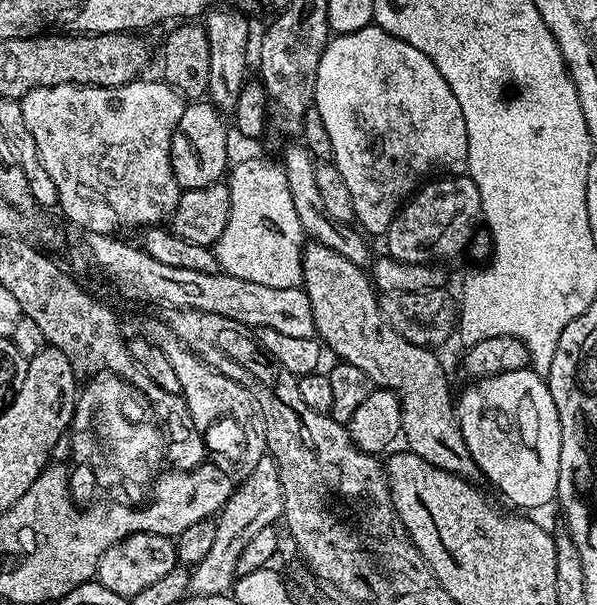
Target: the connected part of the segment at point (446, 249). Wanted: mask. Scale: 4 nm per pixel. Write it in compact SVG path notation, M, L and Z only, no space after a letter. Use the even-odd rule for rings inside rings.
M444 175L439 179L429 180L409 196L396 214L394 223L390 223L386 234L387 256L393 261L411 265L436 263L439 262L436 261L439 257L448 261L451 257L458 256L471 243L476 228L481 228L483 215L482 195L478 195L478 187L471 177Z

